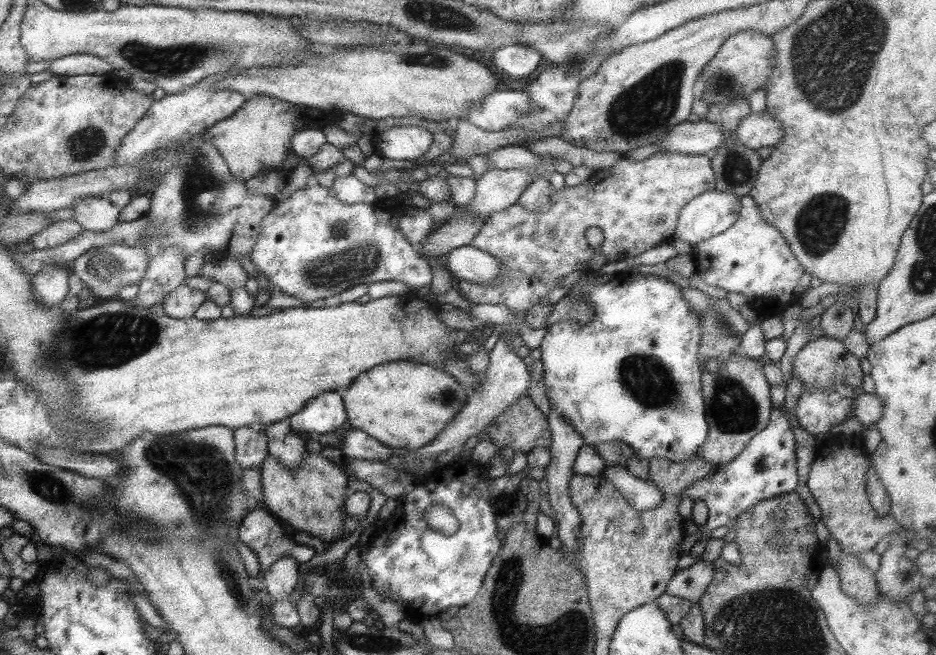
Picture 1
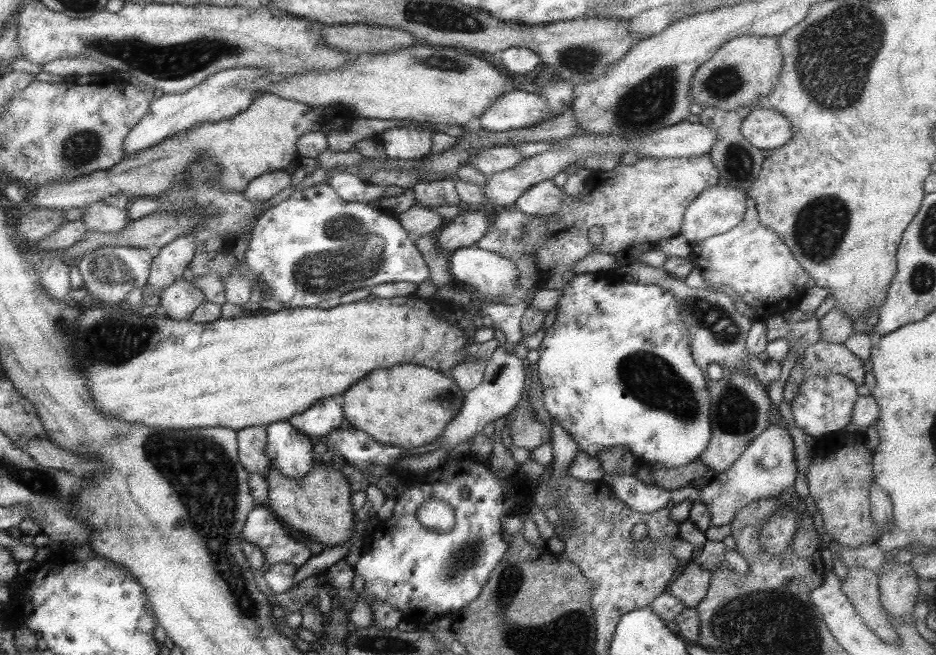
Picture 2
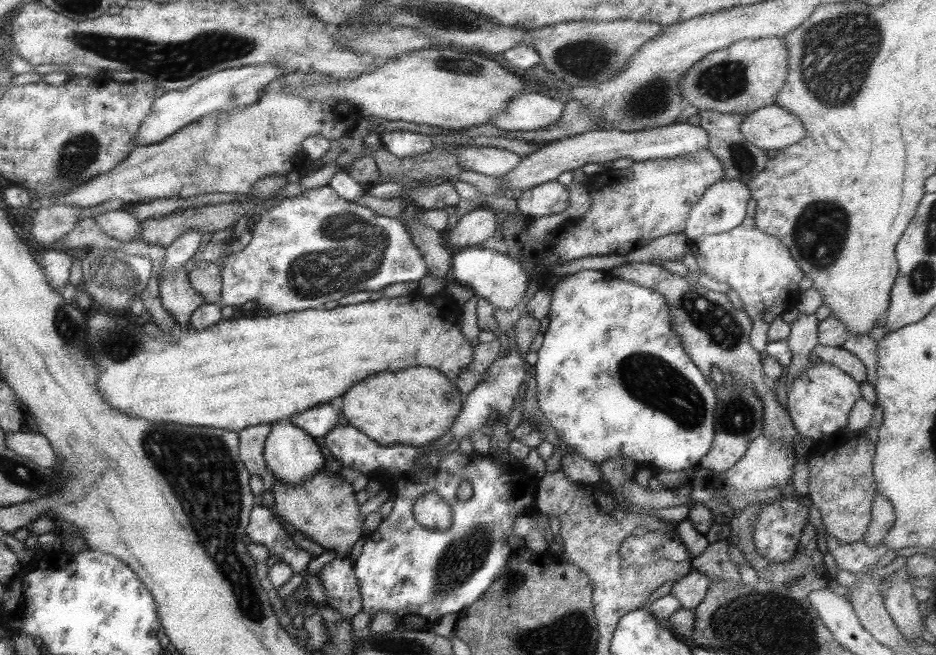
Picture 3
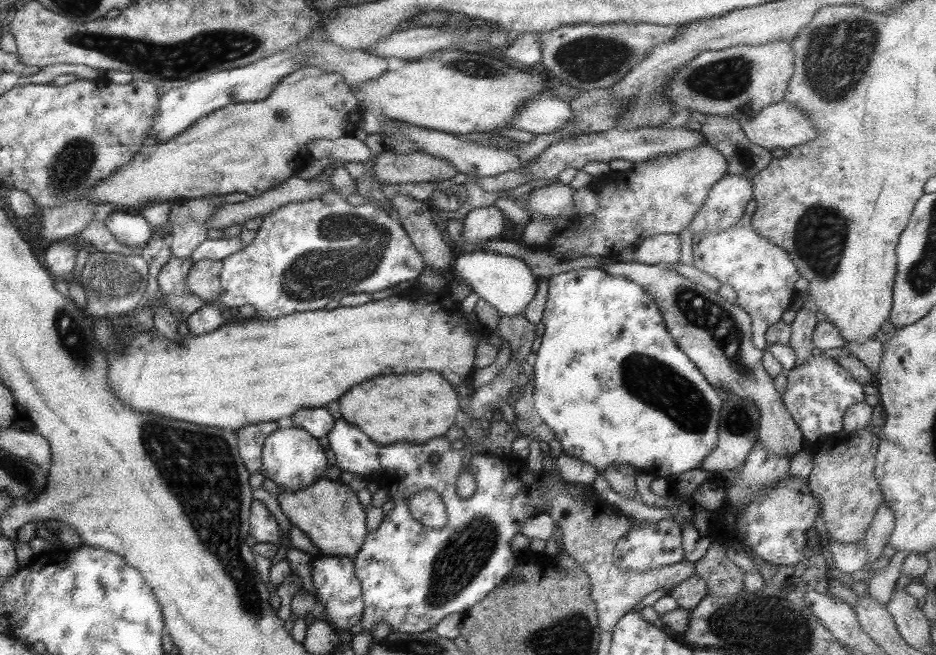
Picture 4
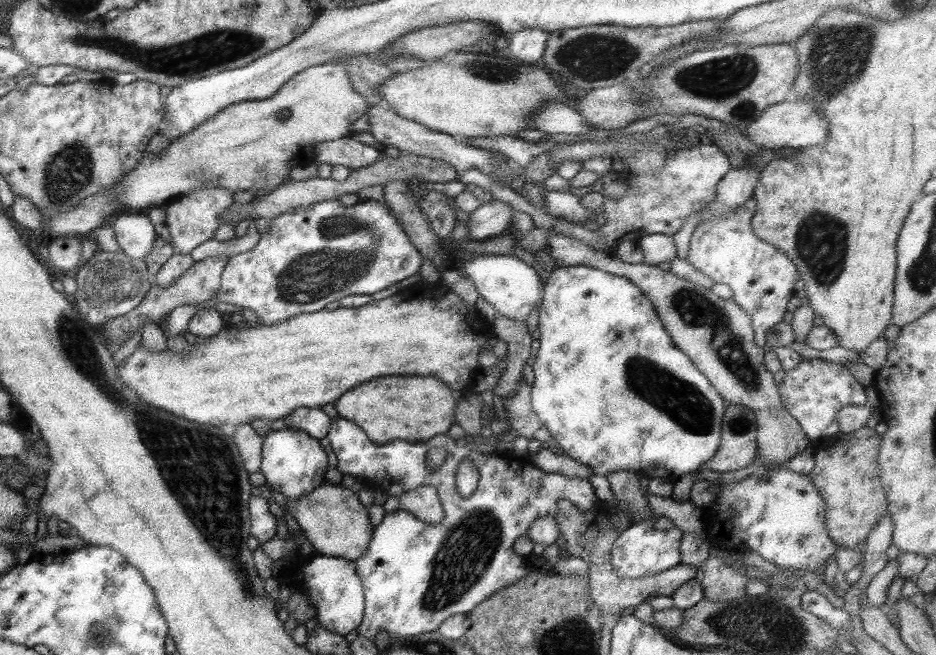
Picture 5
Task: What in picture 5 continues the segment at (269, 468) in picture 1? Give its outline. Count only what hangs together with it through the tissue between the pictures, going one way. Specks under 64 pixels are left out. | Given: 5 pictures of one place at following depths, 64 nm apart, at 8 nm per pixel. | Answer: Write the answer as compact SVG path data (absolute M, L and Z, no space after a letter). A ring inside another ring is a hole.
M325 482L306 496L286 501L288 512L296 518L303 535L317 554L340 556L349 562L356 562L366 554L375 526L368 509L358 500L356 489Z

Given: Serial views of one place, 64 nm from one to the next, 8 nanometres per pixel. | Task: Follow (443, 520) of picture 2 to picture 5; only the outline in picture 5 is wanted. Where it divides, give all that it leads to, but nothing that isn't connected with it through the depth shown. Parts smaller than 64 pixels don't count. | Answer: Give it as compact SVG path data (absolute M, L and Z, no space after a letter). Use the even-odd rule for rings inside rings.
M421 486L407 490L400 496L381 495L382 508L390 514L396 510L405 510L426 524L438 524L444 516L439 494L434 487Z

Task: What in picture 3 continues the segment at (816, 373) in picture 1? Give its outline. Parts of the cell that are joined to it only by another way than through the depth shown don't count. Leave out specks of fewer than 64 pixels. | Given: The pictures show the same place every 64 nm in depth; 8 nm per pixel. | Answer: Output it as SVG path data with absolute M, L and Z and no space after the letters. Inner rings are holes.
M819 344L810 352L809 359L811 365L814 363L826 363L838 367L861 384L867 380L867 368L857 356L846 352L846 350L826 348L826 346Z

